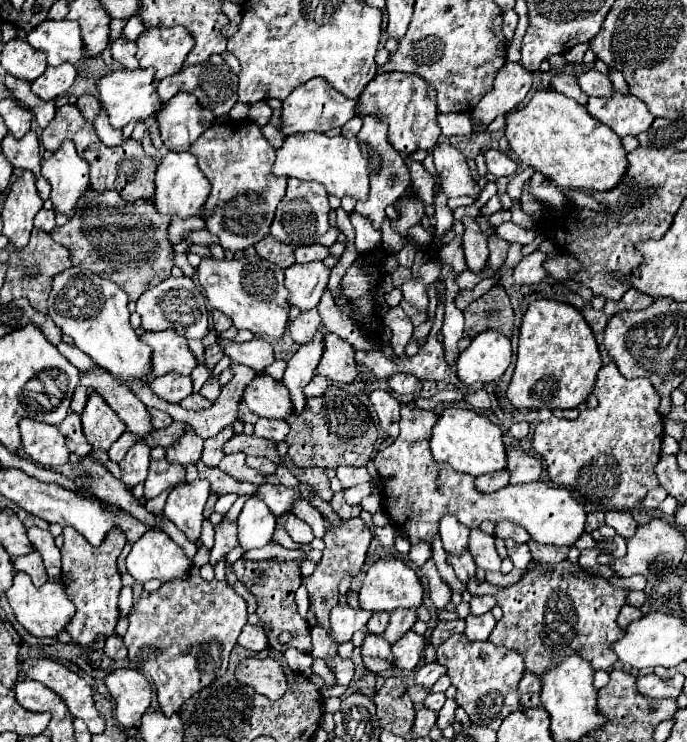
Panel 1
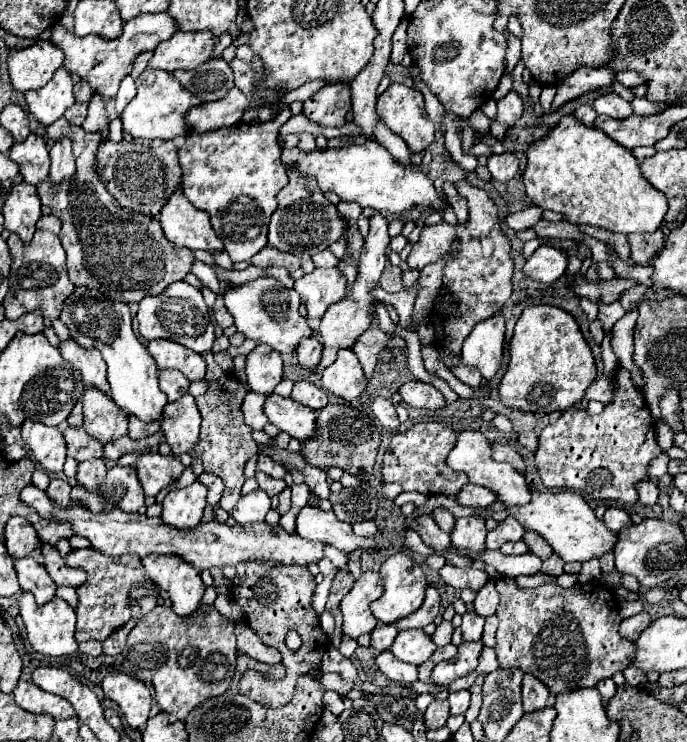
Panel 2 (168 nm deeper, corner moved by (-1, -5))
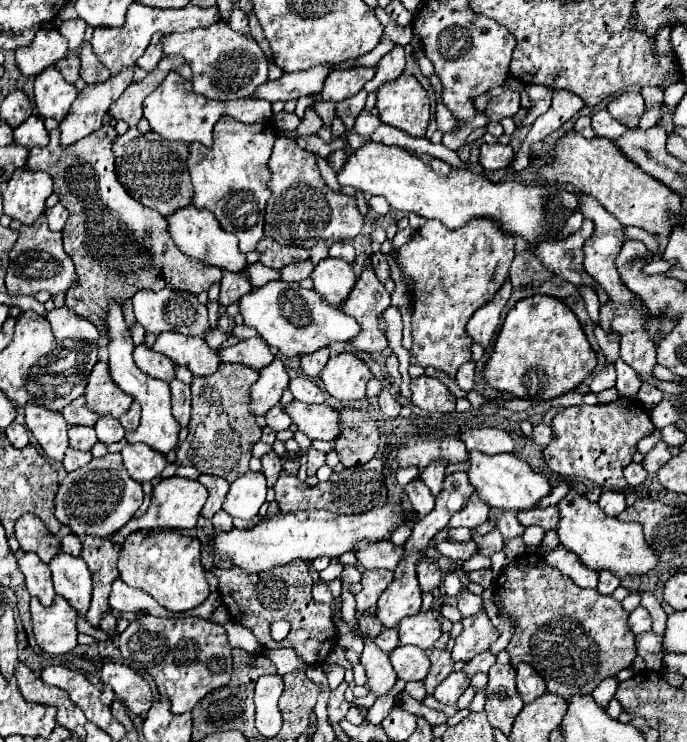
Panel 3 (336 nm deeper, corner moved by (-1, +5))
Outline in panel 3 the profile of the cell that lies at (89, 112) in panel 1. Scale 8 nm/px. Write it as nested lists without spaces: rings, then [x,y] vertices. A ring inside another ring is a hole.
[[[70,54],[70,56],[62,58],[62,60],[56,64],[56,68],[60,70],[60,74],[62,74],[70,84],[74,84],[74,82],[80,78],[80,74],[78,74],[78,56],[72,58],[72,54]]]

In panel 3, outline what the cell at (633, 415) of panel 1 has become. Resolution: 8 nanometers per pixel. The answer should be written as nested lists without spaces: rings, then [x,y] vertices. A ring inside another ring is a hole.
[[[618,398],[604,406],[570,406],[556,414],[550,426],[556,438],[544,450],[546,464],[562,476],[580,476],[610,490],[628,488],[622,470],[632,462],[638,440],[654,430],[650,416],[636,398]]]

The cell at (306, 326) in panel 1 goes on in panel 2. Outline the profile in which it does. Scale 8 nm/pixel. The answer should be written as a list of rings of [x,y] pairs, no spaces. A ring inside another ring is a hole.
[[[312,332],[312,336],[300,340],[296,348],[298,362],[308,370],[314,370],[314,366],[320,362],[320,352],[322,352],[322,344],[318,340],[318,332]]]

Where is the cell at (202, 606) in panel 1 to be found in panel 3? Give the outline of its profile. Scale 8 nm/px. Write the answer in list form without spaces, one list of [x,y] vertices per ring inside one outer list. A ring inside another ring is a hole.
[[[144,616],[138,620],[132,620],[128,628],[120,634],[120,652],[124,658],[124,664],[130,666],[136,672],[146,672],[154,678],[160,696],[168,698],[172,704],[172,714],[184,714],[190,712],[208,692],[226,686],[230,682],[232,672],[232,648],[228,644],[226,630],[210,620],[204,618],[156,618],[156,616]]]

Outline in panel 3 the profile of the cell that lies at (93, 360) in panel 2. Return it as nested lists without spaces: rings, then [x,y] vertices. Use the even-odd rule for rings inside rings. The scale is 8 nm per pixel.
[[[68,306],[46,312],[46,318],[52,324],[52,332],[56,338],[78,336],[78,338],[90,338],[92,342],[98,342],[98,338],[100,338],[100,332],[96,330],[96,326],[90,320],[72,312]]]

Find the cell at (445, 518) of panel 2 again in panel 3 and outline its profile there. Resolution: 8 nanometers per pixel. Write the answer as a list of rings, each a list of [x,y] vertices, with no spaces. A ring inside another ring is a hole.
[[[432,462],[432,466],[428,466],[428,470],[424,470],[420,474],[420,478],[424,480],[424,484],[432,490],[434,496],[440,494],[442,490],[442,480],[444,480],[444,470],[446,470],[446,462]]]

